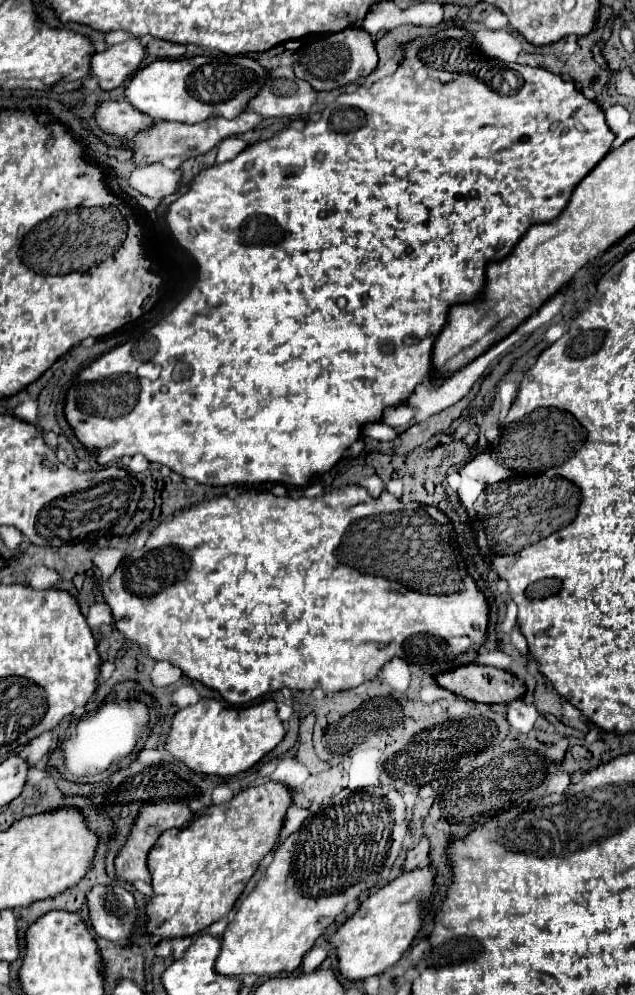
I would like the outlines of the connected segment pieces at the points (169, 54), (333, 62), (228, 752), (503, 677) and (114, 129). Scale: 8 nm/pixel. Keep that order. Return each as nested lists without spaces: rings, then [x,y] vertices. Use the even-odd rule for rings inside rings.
[[[152,38],[146,44],[146,52],[156,56],[156,58],[182,58],[186,52],[186,46],[174,44],[168,40],[160,40],[160,38]]]
[[[350,26],[336,34],[316,34],[304,38],[302,46],[294,52],[292,70],[296,72],[298,78],[306,80],[316,92],[324,92],[346,86],[362,76],[368,76],[376,68],[376,64],[378,56],[370,34],[362,28]]]
[[[204,698],[174,714],[164,748],[194,772],[226,778],[252,768],[282,742],[284,734],[286,730],[276,714],[276,702],[272,700],[248,708],[224,708],[218,700]]]
[[[480,664],[452,668],[436,674],[434,680],[456,696],[482,704],[506,704],[510,700],[520,700],[526,692],[526,686],[510,672]]]
[[[102,102],[94,112],[96,124],[100,130],[118,134],[122,138],[132,138],[138,130],[144,130],[152,124],[152,118],[132,108],[130,102]]]

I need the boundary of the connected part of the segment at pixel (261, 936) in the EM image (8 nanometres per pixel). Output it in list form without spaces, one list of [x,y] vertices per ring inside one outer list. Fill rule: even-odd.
[[[378,786],[342,790],[322,802],[322,806],[312,812],[282,846],[274,850],[274,860],[266,868],[264,878],[260,878],[256,888],[240,900],[238,914],[224,930],[222,948],[214,964],[216,972],[222,976],[278,976],[282,972],[290,974],[298,970],[304,954],[314,946],[316,938],[324,934],[324,928],[344,912],[344,906],[356,900],[364,890],[370,890],[372,884],[384,884],[388,880],[400,856],[402,840],[408,834],[404,814],[406,806],[402,794],[396,790],[384,794]]]

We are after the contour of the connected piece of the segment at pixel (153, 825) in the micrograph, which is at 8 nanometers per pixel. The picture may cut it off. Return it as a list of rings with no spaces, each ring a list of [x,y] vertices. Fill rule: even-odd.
[[[158,802],[158,804],[146,804],[138,810],[132,830],[128,834],[128,840],[124,842],[124,846],[118,850],[116,858],[114,858],[114,866],[116,866],[116,874],[120,876],[120,880],[124,882],[136,882],[136,880],[144,880],[150,882],[150,874],[148,874],[148,866],[146,866],[146,858],[150,848],[156,844],[158,836],[170,828],[184,828],[190,820],[194,818],[194,812],[182,804],[182,802]]]

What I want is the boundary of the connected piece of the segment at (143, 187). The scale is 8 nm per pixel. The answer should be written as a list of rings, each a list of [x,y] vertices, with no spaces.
[[[162,164],[134,168],[128,176],[128,186],[150,198],[164,198],[178,190],[180,172],[172,172]]]

